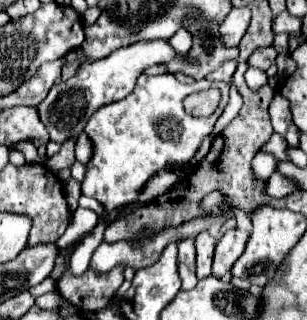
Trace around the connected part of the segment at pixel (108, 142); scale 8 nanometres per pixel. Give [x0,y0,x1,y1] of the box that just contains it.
[82,74,228,212]

